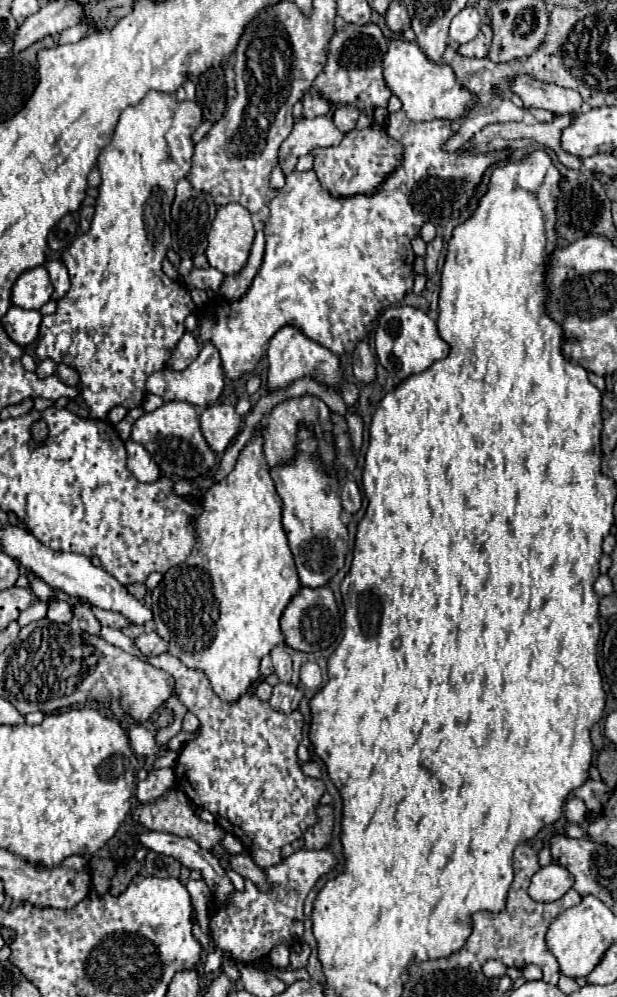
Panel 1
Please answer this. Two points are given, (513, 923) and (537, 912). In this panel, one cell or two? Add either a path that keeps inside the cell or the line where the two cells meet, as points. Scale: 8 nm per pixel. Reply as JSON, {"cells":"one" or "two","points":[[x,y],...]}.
{"cells":"one","points":[[525,918]]}

